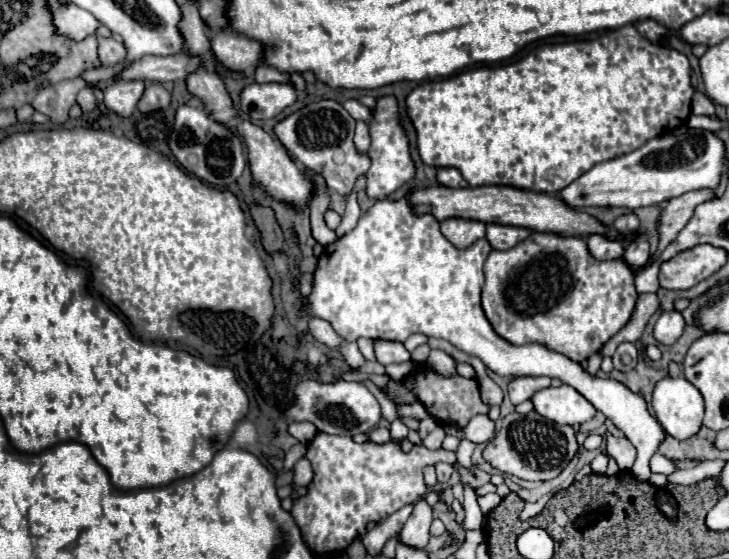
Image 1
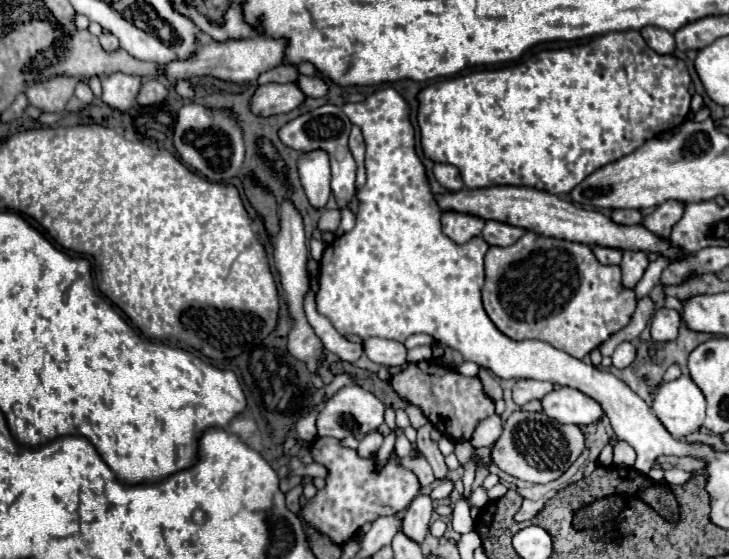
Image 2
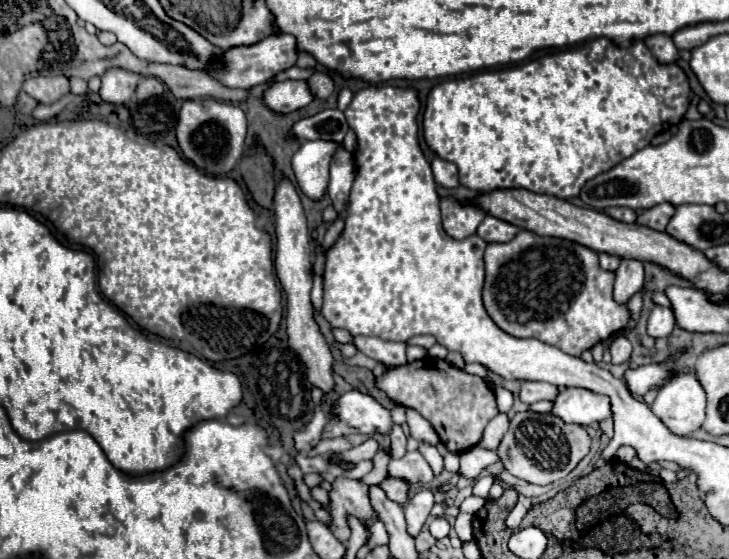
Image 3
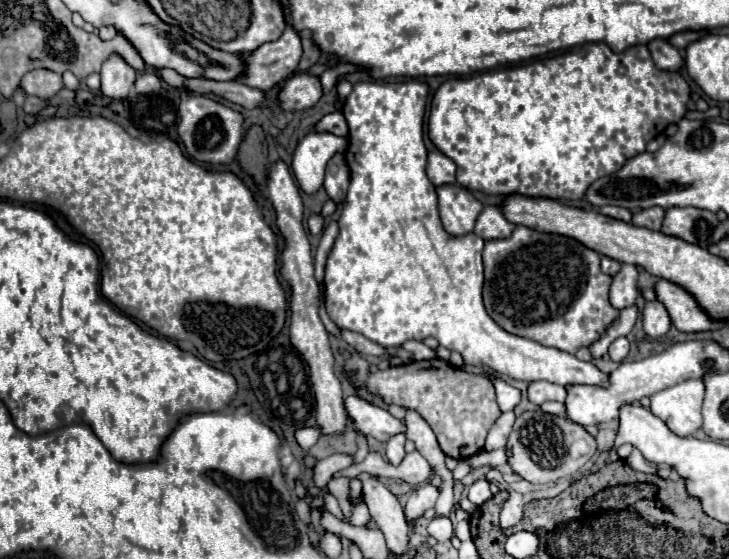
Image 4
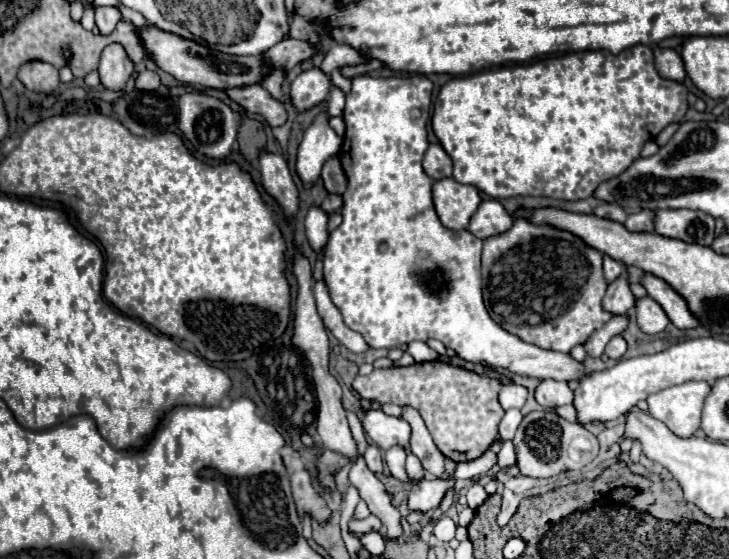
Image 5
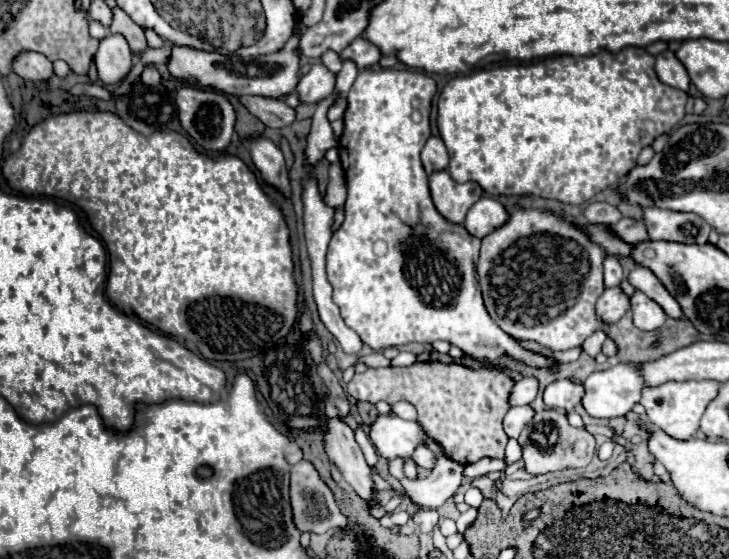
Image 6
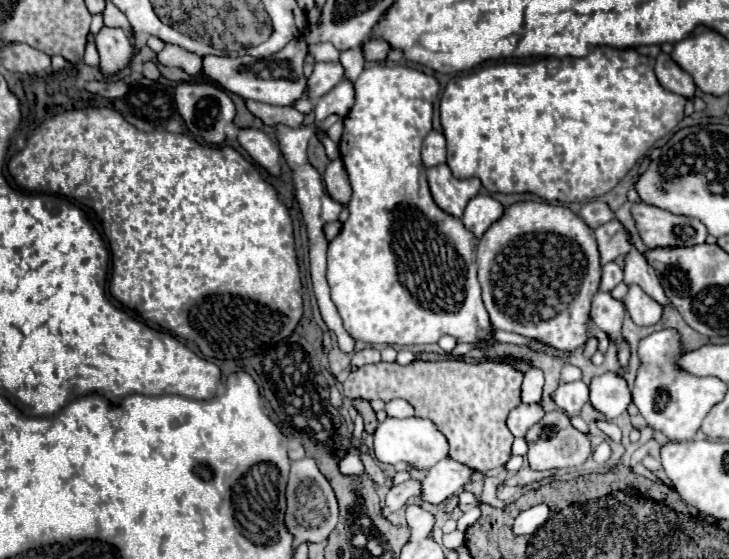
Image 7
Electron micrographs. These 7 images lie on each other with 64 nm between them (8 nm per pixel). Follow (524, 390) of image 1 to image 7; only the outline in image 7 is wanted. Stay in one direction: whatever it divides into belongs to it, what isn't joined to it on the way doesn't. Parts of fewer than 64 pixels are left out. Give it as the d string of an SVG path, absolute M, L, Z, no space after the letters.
M584 382L560 384L554 390L552 400L556 402L558 408L562 408L566 414L572 416L574 412L578 412L588 402L588 386Z

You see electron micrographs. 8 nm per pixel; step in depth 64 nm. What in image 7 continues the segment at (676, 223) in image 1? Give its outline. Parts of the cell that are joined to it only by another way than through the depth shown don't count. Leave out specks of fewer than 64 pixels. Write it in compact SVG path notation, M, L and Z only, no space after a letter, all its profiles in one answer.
M518 202L506 208L504 216L480 238L476 252L482 298L494 328L540 340L558 350L574 350L584 346L590 336L590 304L600 288L602 264L612 262L618 256L626 256L628 248L624 248L624 244L632 246L630 232L620 220L612 220L604 226L608 228L598 228L594 238L594 230L566 206L552 206L548 202Z

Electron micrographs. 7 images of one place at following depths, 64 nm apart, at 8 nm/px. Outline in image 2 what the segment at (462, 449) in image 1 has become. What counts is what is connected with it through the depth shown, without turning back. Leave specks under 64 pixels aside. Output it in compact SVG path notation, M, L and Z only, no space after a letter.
M469 441L457 442L455 446L455 454L460 464L465 463L473 453L473 446Z

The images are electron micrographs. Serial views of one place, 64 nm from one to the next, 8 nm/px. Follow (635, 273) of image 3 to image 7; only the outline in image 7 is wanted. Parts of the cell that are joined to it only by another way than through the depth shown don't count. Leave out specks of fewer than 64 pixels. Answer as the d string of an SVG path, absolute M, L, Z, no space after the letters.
M598 292L592 298L592 322L596 326L600 326L604 332L608 332L610 338L616 338L616 342L620 346L618 358L620 358L622 368L626 368L628 358L630 358L628 344L620 336L620 326L622 326L624 314L626 314L624 302L622 300L616 300L610 292Z

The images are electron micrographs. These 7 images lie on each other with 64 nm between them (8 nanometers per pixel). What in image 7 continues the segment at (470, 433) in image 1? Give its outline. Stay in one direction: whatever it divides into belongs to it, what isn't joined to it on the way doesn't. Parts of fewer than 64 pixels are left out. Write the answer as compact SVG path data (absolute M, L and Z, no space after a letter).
M520 404L518 408L514 408L508 414L508 430L518 438L524 436L524 432L536 424L536 420L540 420L540 416L544 416L544 410L538 404Z

